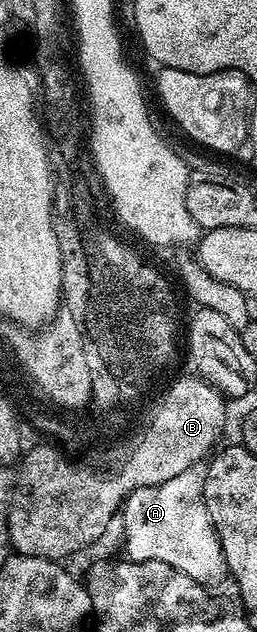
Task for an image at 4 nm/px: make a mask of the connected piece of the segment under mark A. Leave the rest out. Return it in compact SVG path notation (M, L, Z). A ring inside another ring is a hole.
M201 461L162 484L138 488L129 494L126 501L123 502L120 512L127 552L125 555L129 561L158 560L161 563L170 564L207 588L217 587L216 584L227 579L229 575L227 560L224 559L223 548L220 547L219 534L216 532L208 514L208 508L204 504L203 490L206 478L207 465Z

